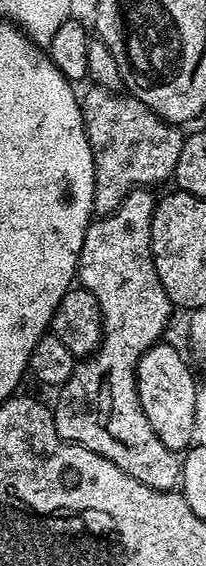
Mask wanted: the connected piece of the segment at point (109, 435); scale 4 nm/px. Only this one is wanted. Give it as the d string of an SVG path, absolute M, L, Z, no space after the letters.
M147 188L136 189L126 195L119 207L107 217L93 220L89 224L80 248L78 281L98 299L102 311L104 337L100 346L91 357L83 358L77 364L74 375L59 386L60 398L54 404L56 430L64 441L71 445L81 445L114 463L134 479L149 485L160 493L175 490L180 484L180 461L177 454L171 453L154 435L150 423L140 406L136 390L136 368L140 357L161 340L164 328L168 325L168 316L174 312L172 300L166 295L158 279L158 271L152 258L152 213L156 201Z

